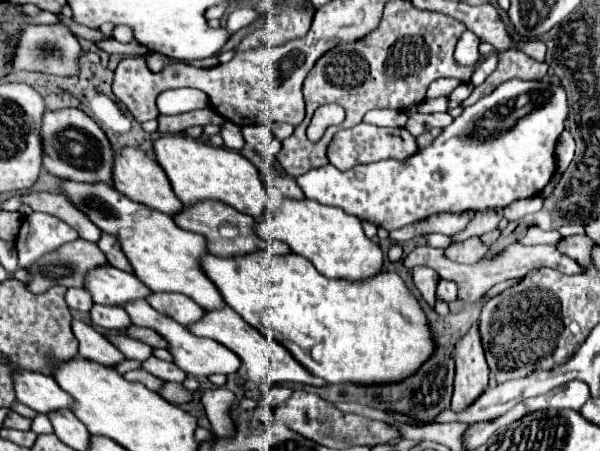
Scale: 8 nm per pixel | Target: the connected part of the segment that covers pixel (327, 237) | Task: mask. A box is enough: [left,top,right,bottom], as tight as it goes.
[258,199,384,281]

